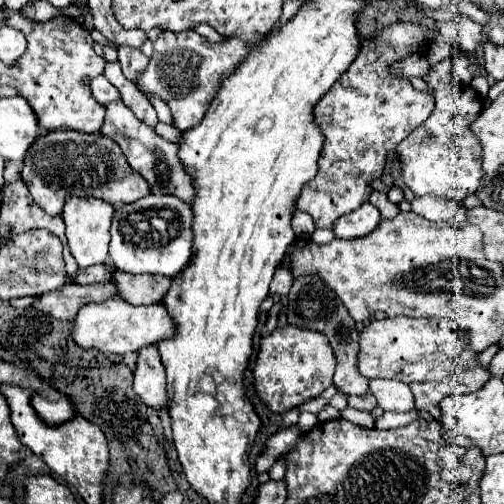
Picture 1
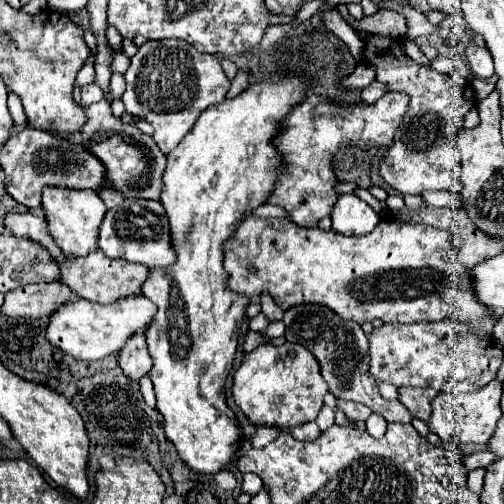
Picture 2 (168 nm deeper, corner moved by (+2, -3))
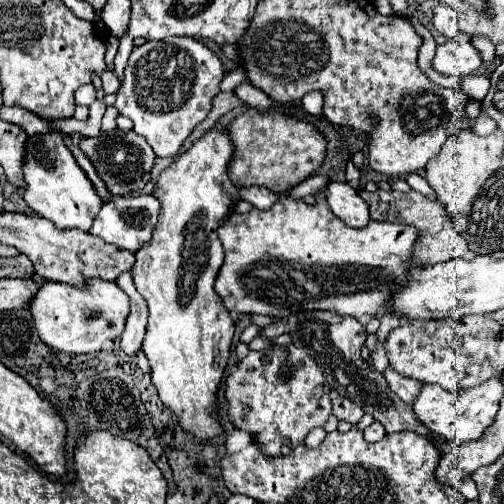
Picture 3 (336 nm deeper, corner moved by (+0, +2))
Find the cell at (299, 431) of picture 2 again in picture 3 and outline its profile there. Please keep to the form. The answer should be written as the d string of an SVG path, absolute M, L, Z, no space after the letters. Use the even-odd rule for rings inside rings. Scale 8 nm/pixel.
M315 427L315 429L311 429L311 431L309 431L309 435L305 437L305 441L303 441L303 443L305 443L307 447L319 447L319 445L321 445L321 441L325 439L325 435L327 435L327 433L325 433L325 429L323 429L323 427Z

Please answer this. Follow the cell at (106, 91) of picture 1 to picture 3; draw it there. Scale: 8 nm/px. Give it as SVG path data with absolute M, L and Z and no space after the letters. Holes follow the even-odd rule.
M87 83L75 91L75 103L89 107L93 101L95 101L95 87L91 83Z

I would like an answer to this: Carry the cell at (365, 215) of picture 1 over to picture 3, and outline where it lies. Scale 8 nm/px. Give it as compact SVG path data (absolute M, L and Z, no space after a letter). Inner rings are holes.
M331 183L327 187L327 205L347 227L361 229L371 221L367 201L347 183Z

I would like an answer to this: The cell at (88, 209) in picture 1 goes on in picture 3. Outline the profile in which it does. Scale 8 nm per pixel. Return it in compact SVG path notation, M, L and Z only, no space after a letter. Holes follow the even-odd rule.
M35 133L29 137L23 175L27 181L23 199L37 215L53 221L59 229L91 229L91 223L99 213L103 199L95 191L93 183L87 179L85 171L77 165L75 157L65 147L59 135Z

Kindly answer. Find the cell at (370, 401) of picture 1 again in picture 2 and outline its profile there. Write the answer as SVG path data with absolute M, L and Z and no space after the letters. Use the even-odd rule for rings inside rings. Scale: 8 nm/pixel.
M337 400L337 408L341 408L343 414L353 422L365 422L371 416L371 410L367 406L361 406L361 404L349 402L349 400Z

